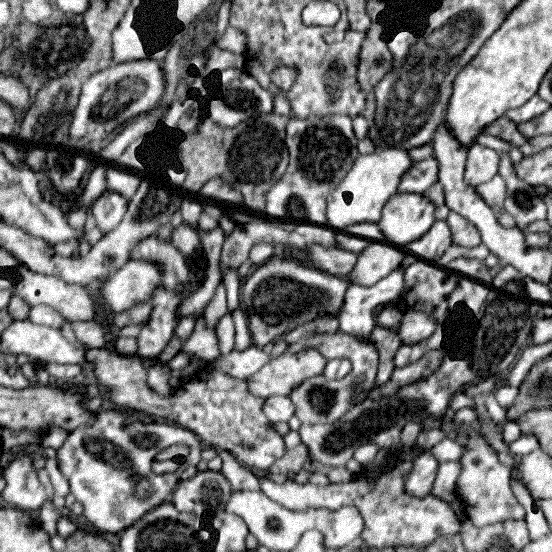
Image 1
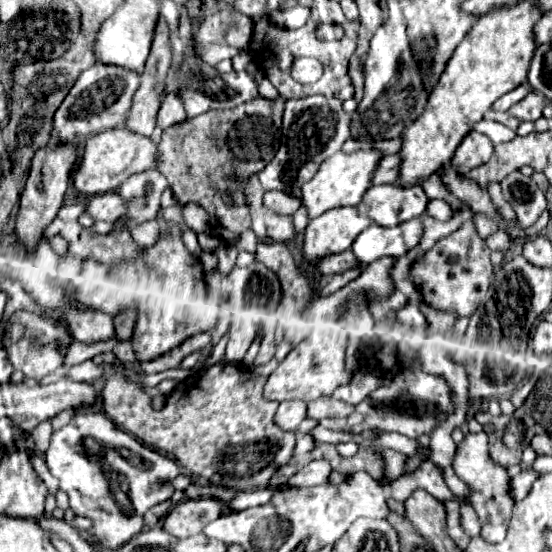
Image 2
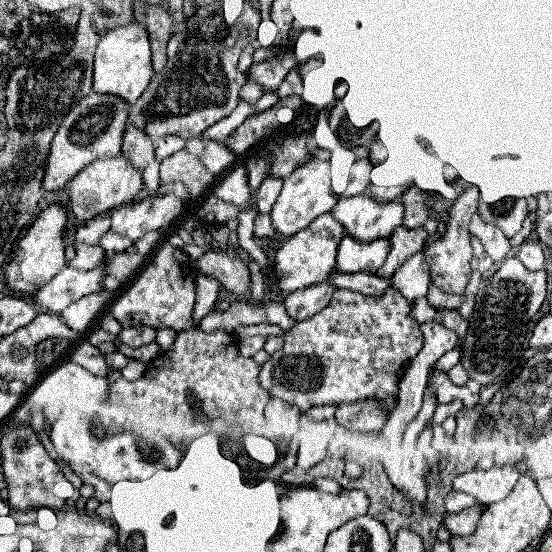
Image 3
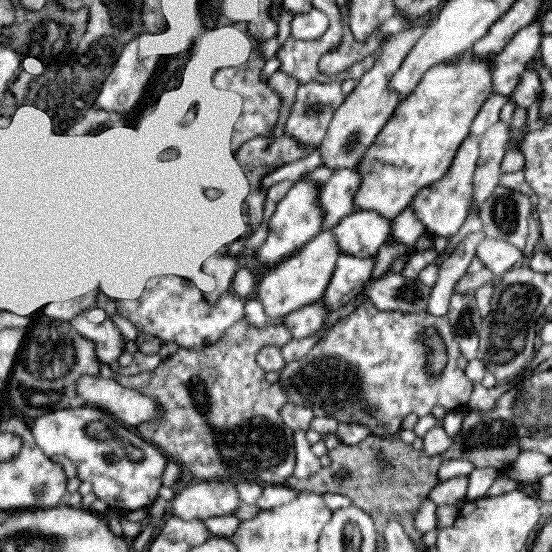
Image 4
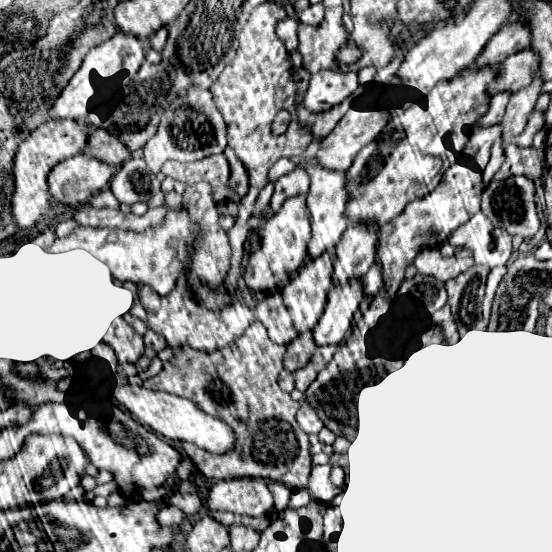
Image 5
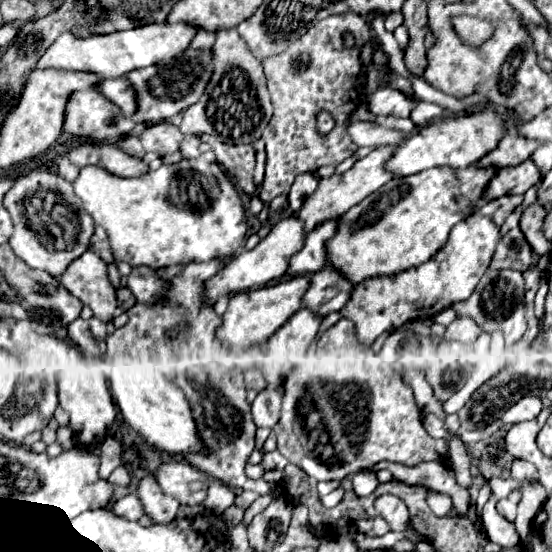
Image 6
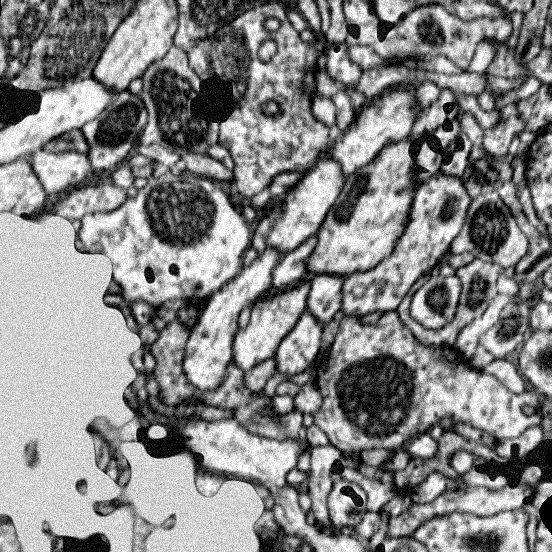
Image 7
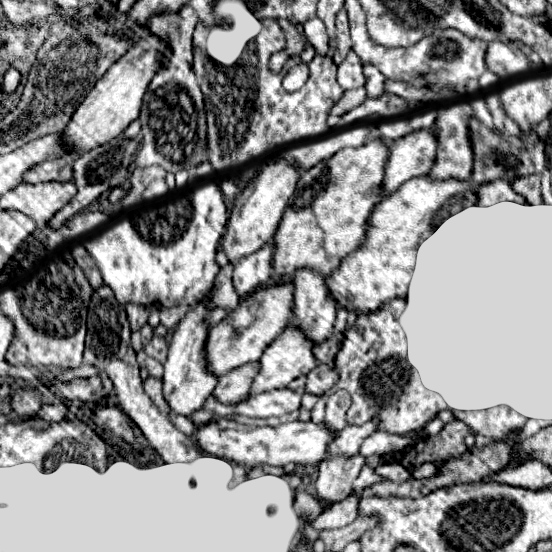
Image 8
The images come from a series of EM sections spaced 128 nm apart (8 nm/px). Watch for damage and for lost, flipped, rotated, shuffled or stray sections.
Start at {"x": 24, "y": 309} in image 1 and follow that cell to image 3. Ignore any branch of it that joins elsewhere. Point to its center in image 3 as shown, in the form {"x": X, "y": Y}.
{"x": 47, "y": 354}

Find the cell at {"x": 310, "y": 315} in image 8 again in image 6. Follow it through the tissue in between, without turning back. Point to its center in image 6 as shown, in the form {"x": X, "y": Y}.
{"x": 330, "y": 291}

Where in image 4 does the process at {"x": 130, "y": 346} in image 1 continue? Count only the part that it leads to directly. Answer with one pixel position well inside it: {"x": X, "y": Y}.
{"x": 128, "y": 331}

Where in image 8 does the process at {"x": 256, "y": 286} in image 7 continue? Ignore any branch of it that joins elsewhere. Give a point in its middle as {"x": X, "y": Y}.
{"x": 187, "y": 383}

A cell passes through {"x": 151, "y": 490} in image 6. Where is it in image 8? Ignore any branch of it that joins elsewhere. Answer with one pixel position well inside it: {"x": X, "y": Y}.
{"x": 108, "y": 340}

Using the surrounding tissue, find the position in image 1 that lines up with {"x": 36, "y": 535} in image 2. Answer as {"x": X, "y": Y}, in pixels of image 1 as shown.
{"x": 40, "y": 526}

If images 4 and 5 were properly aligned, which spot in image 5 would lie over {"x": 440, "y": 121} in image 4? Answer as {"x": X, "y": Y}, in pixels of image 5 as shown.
{"x": 460, "y": 109}

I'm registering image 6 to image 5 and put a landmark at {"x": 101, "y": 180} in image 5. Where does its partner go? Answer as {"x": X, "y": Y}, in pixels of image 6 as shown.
{"x": 127, "y": 132}

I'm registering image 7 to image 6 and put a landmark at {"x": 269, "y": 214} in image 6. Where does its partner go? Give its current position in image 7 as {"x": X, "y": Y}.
{"x": 263, "y": 220}

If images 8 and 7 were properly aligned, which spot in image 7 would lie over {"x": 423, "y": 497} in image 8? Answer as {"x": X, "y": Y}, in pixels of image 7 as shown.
{"x": 426, "y": 510}

